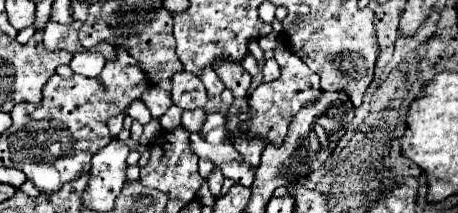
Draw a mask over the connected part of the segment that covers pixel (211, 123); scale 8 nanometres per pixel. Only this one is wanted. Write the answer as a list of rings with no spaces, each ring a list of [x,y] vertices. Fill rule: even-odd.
[[[209,113],[203,127],[201,127],[201,137],[205,137],[211,129],[217,129],[217,127],[223,127],[223,125],[225,125],[223,113]]]

